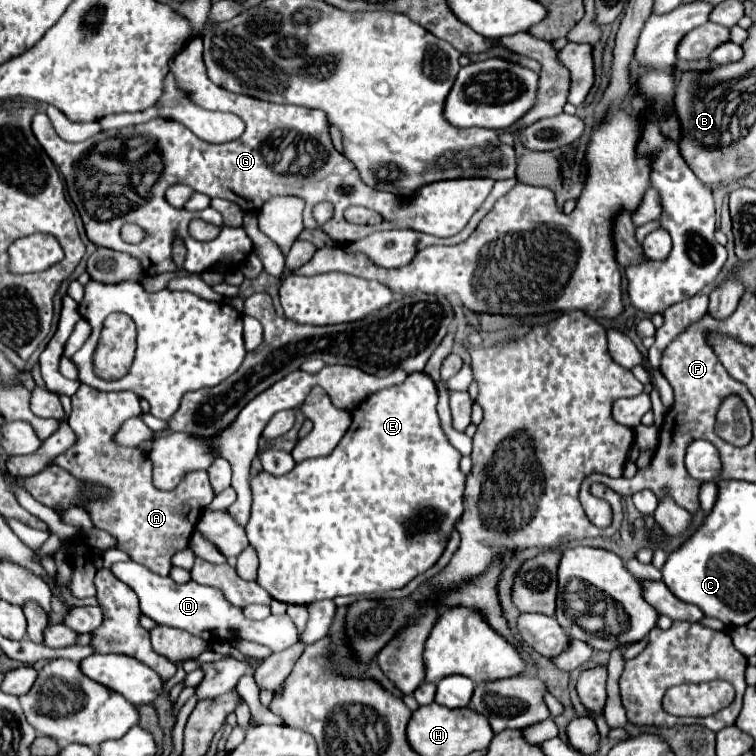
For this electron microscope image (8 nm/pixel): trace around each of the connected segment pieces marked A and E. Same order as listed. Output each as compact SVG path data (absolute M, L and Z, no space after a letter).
M81 385L71 401L73 411L69 415L69 425L77 441L71 449L61 453L61 457L53 459L53 463L79 479L109 487L113 495L99 501L97 509L87 509L93 525L115 535L117 547L131 555L133 561L145 565L157 575L169 575L171 557L189 547L189 537L199 515L213 501L213 487L207 471L187 473L171 491L155 489L151 483L151 459L147 453L137 447L119 447L113 441L125 419L141 413L137 395L131 391L103 393L89 385Z
M411 373L405 379L405 383L383 389L377 395L371 395L367 401L363 401L357 407L357 411L353 411L353 423L331 455L297 463L291 473L281 477L270 477L269 473L261 471L250 478L253 507L251 507L251 517L245 525L245 531L247 531L249 543L257 549L257 555L259 555L257 583L273 599L283 603L289 601L295 605L307 605L321 599L335 599L339 595L371 595L377 591L405 587L411 579L425 573L441 557L449 541L451 529L455 527L457 519L463 515L465 475L459 469L459 461L461 461L461 453L449 443L445 431L441 429L441 421L437 415L437 387L425 373Z

